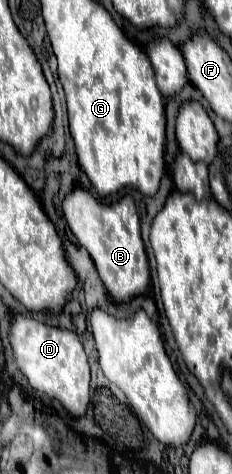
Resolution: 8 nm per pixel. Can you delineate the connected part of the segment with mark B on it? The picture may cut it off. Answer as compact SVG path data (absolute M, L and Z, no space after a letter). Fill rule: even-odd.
M76 188L64 200L64 216L72 234L94 260L106 292L114 302L124 304L146 290L150 282L148 258L142 244L138 211L131 196L126 195L119 201L108 204L96 200L86 190Z

